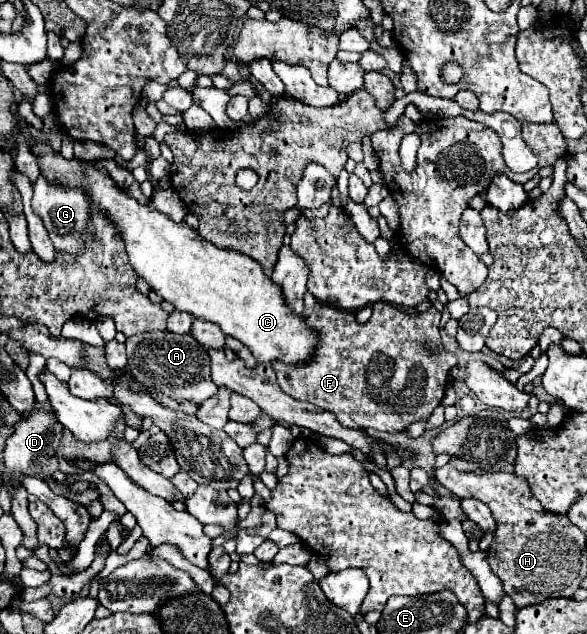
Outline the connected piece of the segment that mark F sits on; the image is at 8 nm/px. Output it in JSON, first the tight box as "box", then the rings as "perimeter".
{"box":[273,302,457,432],"perimeter":[[[379,302],[373,304],[373,316],[367,324],[359,324],[353,312],[323,306],[307,316],[307,324],[319,334],[319,346],[315,356],[305,366],[285,366],[273,362],[277,382],[295,400],[311,402],[323,410],[337,414],[337,420],[349,428],[375,428],[381,432],[403,432],[409,424],[425,420],[443,400],[449,370],[457,364],[455,354],[447,352],[439,342],[439,318],[441,314],[431,308],[425,314],[409,314],[399,308]]]}

